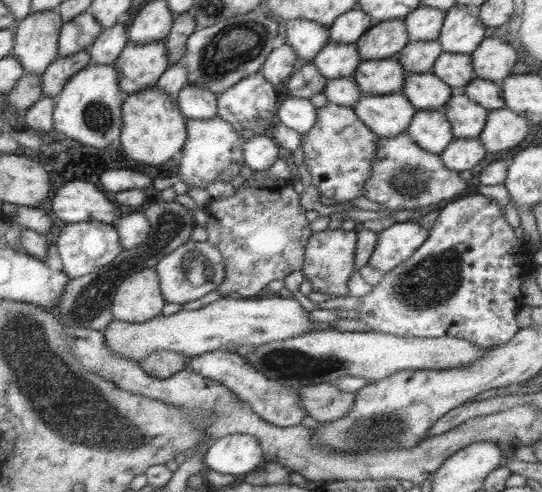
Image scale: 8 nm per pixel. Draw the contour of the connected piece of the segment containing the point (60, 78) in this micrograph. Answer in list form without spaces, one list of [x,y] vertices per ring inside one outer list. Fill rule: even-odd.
[[[88,50],[78,51],[74,55],[54,60],[41,75],[43,95],[56,99],[70,77],[84,69],[90,62],[91,55]]]

